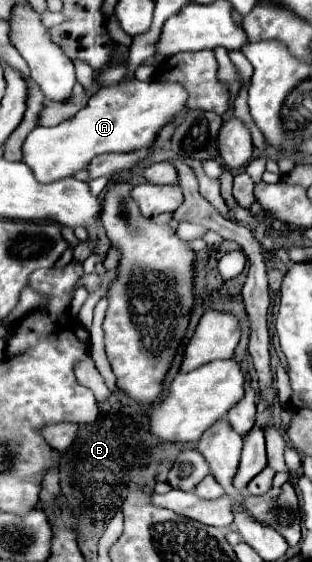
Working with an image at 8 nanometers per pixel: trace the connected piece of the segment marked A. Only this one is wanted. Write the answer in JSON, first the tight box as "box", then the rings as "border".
{"box":[22,81,186,183],"border":[[[124,81],[120,85],[100,87],[74,119],[66,119],[54,127],[36,127],[24,141],[22,163],[26,163],[38,181],[52,183],[64,177],[74,177],[80,169],[102,153],[128,153],[148,149],[158,131],[186,103],[186,91],[178,83],[156,81]]]}

